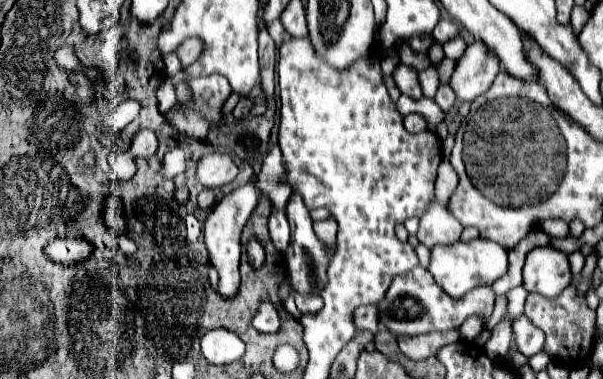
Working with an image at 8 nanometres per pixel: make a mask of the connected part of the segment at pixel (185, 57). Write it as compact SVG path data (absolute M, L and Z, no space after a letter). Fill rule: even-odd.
M187 38L187 40L179 46L177 54L179 54L179 58L181 58L183 68L189 66L189 64L193 64L193 62L203 54L203 42L201 42L201 38Z

